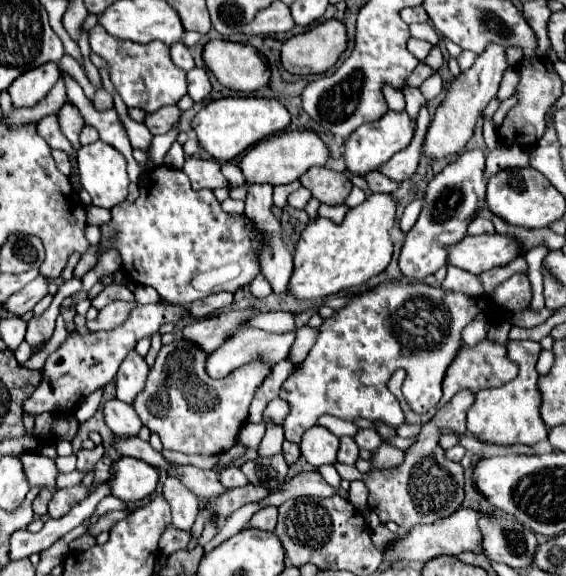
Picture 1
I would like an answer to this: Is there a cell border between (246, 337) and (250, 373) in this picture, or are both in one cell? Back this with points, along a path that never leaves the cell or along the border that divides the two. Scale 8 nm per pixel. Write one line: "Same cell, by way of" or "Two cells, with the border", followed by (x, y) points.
Two cells, with the border (209, 353), (209, 357), (206, 359), (206, 373), (214, 379), (226, 378), (237, 368), (252, 361), (268, 362), (272, 365)

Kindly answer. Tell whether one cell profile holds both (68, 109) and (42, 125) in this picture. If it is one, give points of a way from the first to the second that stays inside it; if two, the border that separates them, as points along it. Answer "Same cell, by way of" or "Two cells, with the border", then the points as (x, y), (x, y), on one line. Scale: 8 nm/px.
Two cells, with the border (56, 114), (63, 136), (73, 144), (73, 148), (76, 151)

